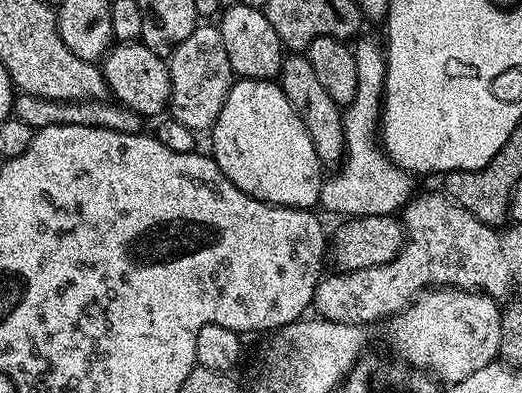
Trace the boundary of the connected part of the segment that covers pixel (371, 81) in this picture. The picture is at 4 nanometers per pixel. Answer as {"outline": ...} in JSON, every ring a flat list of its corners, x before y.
{"outline":[[360,36,353,48,357,59,357,95,353,103,343,109,343,130,345,131,345,151,341,164,332,175,324,176,323,190,319,205,331,213,340,213,343,219,358,219,398,214,412,200,416,192,416,178,391,164,377,130,381,125,383,112,383,88,387,74,387,59,384,48,371,37]]}

